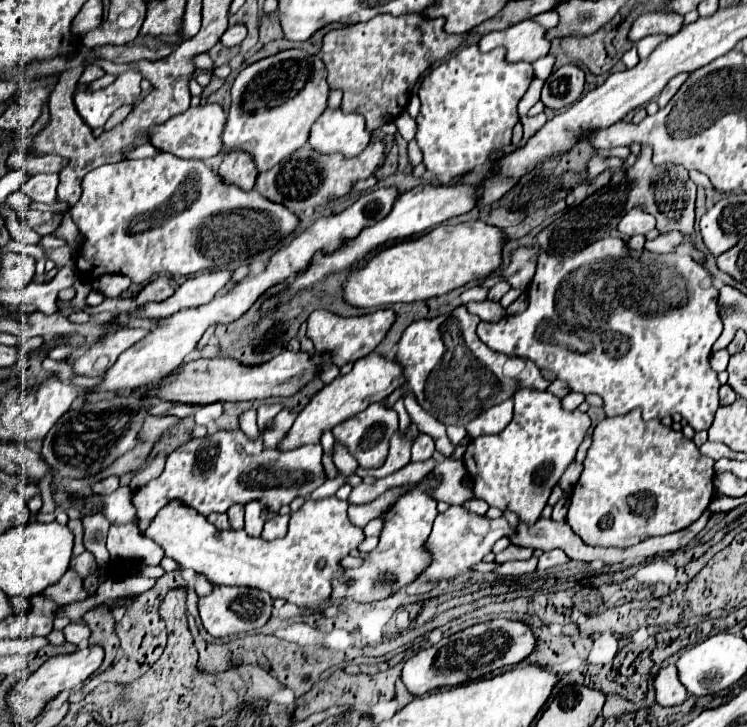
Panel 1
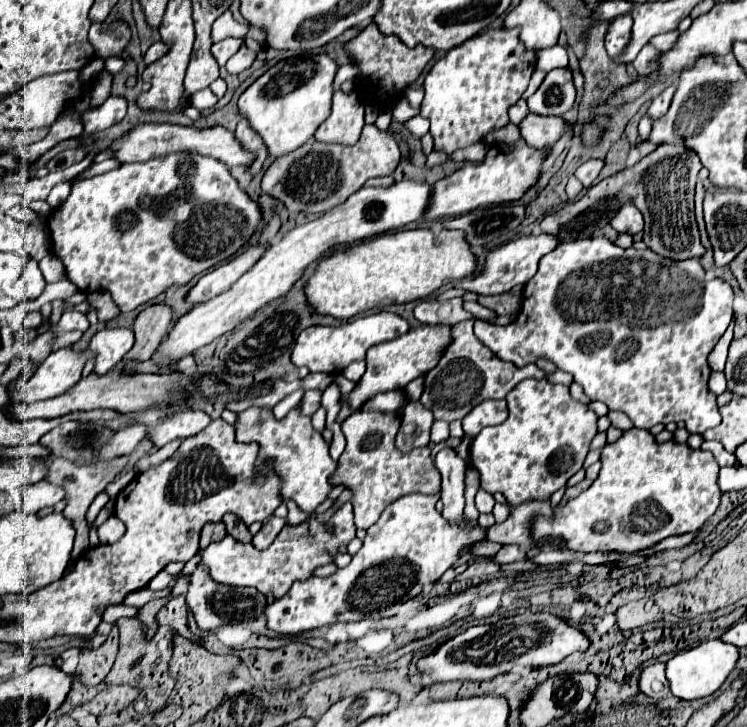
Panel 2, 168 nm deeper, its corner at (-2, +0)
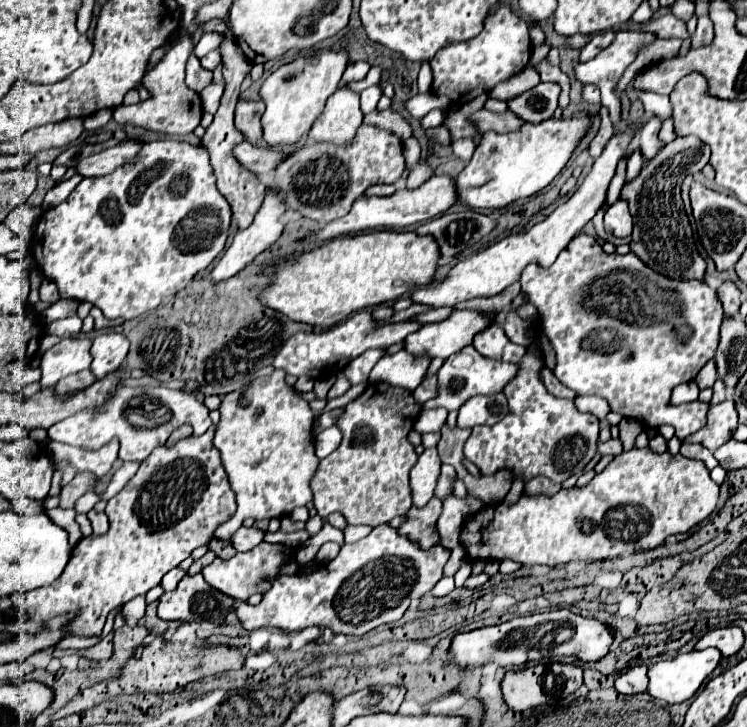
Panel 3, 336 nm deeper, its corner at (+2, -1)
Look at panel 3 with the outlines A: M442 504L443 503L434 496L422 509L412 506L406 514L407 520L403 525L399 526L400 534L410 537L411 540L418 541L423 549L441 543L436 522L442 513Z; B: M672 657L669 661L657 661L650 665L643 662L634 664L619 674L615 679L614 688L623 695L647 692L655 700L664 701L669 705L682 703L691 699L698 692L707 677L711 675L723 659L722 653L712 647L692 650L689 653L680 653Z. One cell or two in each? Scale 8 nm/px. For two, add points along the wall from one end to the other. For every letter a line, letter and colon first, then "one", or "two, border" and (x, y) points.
A: one
B: two, border (649, 665), (646, 673), (648, 680), (646, 685), (647, 691)

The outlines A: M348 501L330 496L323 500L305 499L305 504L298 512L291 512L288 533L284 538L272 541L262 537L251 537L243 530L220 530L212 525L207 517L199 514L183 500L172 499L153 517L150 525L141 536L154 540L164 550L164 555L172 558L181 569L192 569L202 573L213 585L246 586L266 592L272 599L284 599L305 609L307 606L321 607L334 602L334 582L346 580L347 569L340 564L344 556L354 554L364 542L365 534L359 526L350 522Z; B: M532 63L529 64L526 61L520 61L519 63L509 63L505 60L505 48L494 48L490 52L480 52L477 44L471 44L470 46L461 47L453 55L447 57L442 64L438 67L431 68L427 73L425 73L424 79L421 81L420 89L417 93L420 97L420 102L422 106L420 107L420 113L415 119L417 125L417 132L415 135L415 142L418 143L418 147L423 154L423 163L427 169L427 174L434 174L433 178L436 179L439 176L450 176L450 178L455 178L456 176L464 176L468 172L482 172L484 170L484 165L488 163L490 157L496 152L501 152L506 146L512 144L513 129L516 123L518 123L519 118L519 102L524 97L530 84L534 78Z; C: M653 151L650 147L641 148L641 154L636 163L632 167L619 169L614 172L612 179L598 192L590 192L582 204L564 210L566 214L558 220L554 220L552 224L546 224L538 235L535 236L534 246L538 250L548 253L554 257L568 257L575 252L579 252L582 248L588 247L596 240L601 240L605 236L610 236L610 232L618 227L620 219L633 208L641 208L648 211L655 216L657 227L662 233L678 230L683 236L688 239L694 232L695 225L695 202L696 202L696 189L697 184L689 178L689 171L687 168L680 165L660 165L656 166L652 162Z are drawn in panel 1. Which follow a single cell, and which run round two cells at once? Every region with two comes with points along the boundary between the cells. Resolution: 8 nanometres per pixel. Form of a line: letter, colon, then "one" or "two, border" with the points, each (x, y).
A: one
B: one
C: one

